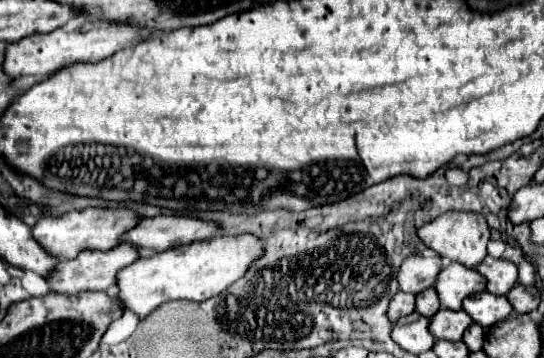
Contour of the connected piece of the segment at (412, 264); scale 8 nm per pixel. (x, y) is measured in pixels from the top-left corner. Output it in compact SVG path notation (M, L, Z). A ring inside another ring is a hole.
M416 253L412 257L406 257L398 271L400 289L418 295L420 291L430 289L434 285L434 279L440 269L442 269L442 259L438 255L422 257L420 253Z

